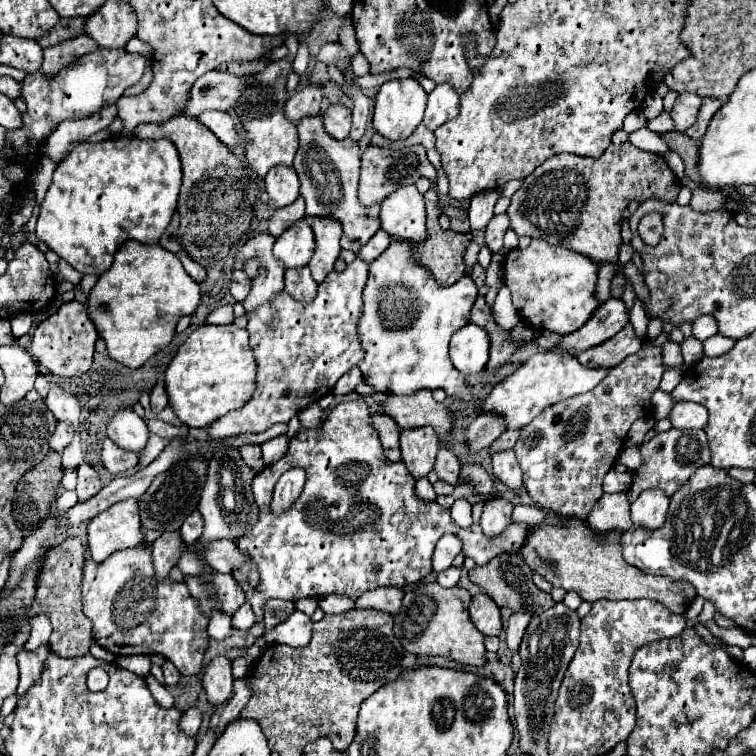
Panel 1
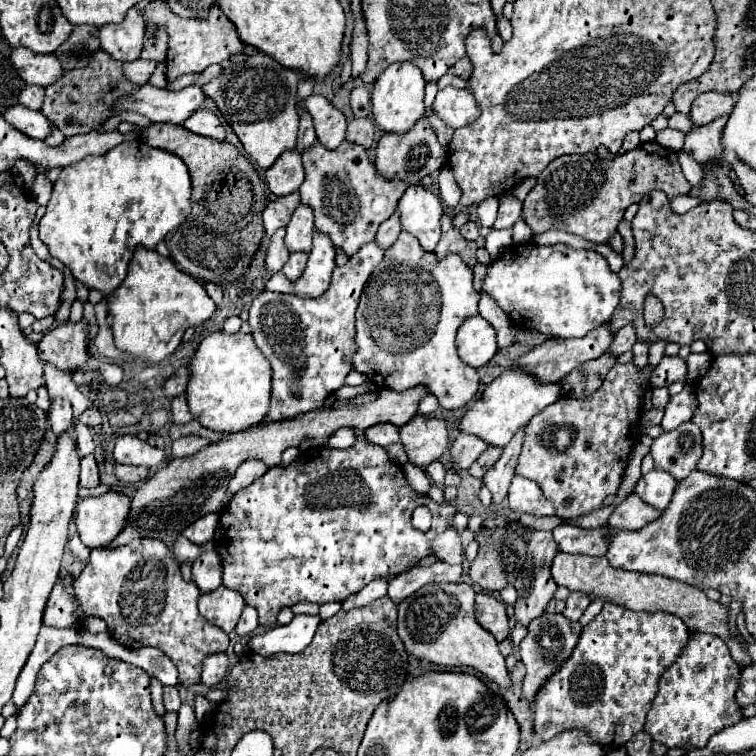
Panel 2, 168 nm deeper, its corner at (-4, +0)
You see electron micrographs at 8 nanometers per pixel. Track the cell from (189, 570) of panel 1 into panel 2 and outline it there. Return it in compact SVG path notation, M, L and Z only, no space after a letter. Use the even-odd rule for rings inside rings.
M216 552L200 554L192 564L192 582L202 590L216 590L222 584L220 556Z

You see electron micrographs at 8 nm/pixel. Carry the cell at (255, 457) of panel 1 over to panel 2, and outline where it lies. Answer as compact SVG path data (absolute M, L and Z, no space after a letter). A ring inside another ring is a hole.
M246 460L246 462L242 462L242 464L238 466L238 470L236 470L234 478L230 480L228 490L230 490L232 494L240 492L242 488L250 486L256 478L264 476L264 472L266 472L266 470L268 470L268 466L266 466L262 460Z

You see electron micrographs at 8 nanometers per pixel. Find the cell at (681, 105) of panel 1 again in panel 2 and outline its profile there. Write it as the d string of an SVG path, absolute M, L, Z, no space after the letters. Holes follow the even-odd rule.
M704 92L692 102L688 116L694 122L694 126L702 126L702 124L712 122L714 118L718 118L722 114L730 114L732 108L734 108L734 96Z

